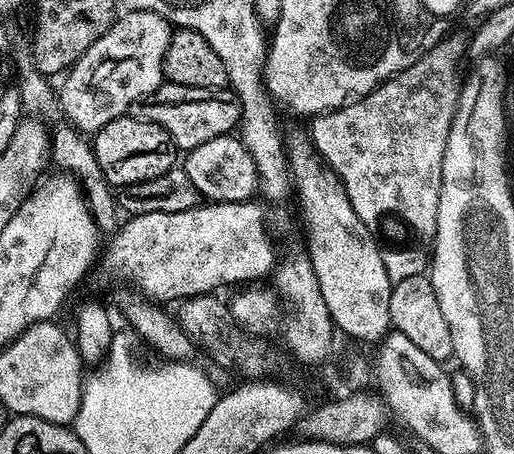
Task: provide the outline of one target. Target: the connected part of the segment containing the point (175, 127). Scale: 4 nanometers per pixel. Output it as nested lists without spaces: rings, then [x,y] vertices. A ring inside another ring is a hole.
[[[165,82],[145,100],[134,102],[127,115],[156,125],[175,142],[177,149],[187,150],[210,142],[210,138],[229,135],[240,123],[240,99],[228,88],[199,88]]]

